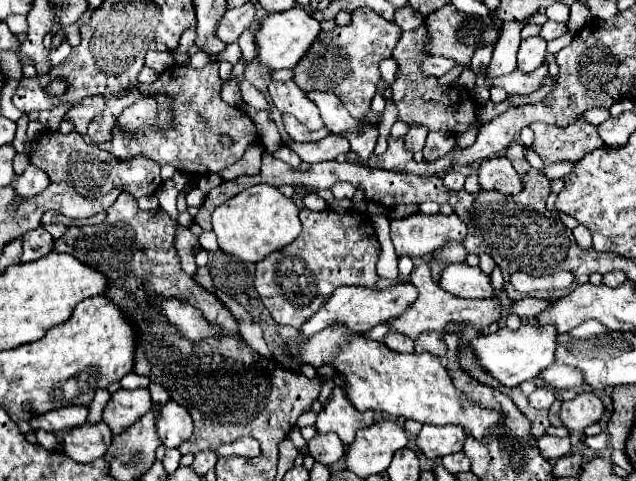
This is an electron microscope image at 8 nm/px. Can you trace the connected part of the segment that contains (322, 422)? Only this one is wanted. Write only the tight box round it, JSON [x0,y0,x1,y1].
[317,386,373,444]

